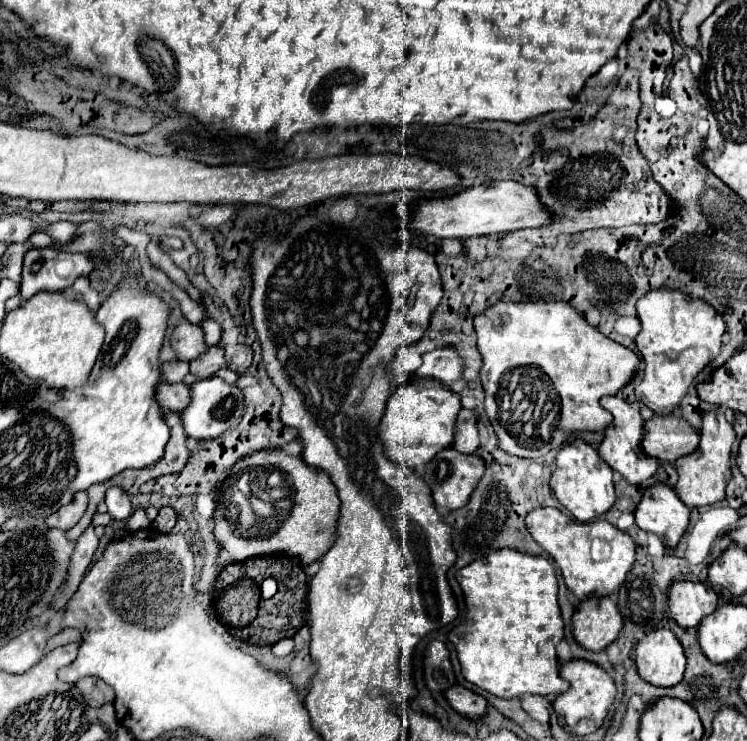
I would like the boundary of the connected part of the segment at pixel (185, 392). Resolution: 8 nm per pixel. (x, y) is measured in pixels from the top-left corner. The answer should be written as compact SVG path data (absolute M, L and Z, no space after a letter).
M162 383L160 387L156 387L156 399L164 411L182 413L190 403L190 389L184 383Z

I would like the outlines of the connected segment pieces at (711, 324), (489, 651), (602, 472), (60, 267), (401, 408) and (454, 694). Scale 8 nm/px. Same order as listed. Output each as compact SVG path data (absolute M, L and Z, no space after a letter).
M654 289L636 303L642 331L636 347L644 359L644 377L636 389L638 399L656 415L668 415L686 395L694 377L720 353L726 323L722 313L702 299L672 289Z
M506 547L462 567L456 579L464 591L468 615L452 629L450 641L458 651L466 681L500 699L524 693L566 693L568 681L560 677L556 657L556 645L564 639L564 619L558 605L558 579L550 561Z
M582 439L572 441L570 445L562 447L556 457L556 467L550 479L550 487L556 493L558 501L578 519L578 521L592 521L594 517L606 513L616 497L614 497L614 471L600 459L596 449Z
M34 247L24 257L20 295L26 301L38 291L68 289L78 277L88 275L92 269L94 263L86 255Z
M412 379L408 385L400 387L386 405L386 413L380 423L380 439L384 439L386 455L396 459L402 467L412 469L428 463L438 451L452 443L460 409L460 397L440 381Z
M454 685L444 695L458 713L462 713L462 715L466 715L470 719L482 719L486 715L486 711L488 711L488 701L482 695L470 691L470 689L462 687L462 685Z

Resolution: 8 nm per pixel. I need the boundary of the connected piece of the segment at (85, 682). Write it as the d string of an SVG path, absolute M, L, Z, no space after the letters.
M98 677L80 679L76 685L78 685L78 689L82 691L82 695L88 699L90 707L102 707L102 705L114 701L114 691L112 691L112 687L106 685L106 683L104 683L102 679L98 679Z

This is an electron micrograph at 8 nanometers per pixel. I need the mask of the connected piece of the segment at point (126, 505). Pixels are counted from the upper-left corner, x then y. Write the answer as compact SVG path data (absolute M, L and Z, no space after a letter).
M110 487L106 491L106 505L108 505L108 513L116 521L126 521L132 515L130 495L126 491L122 491L120 487Z

